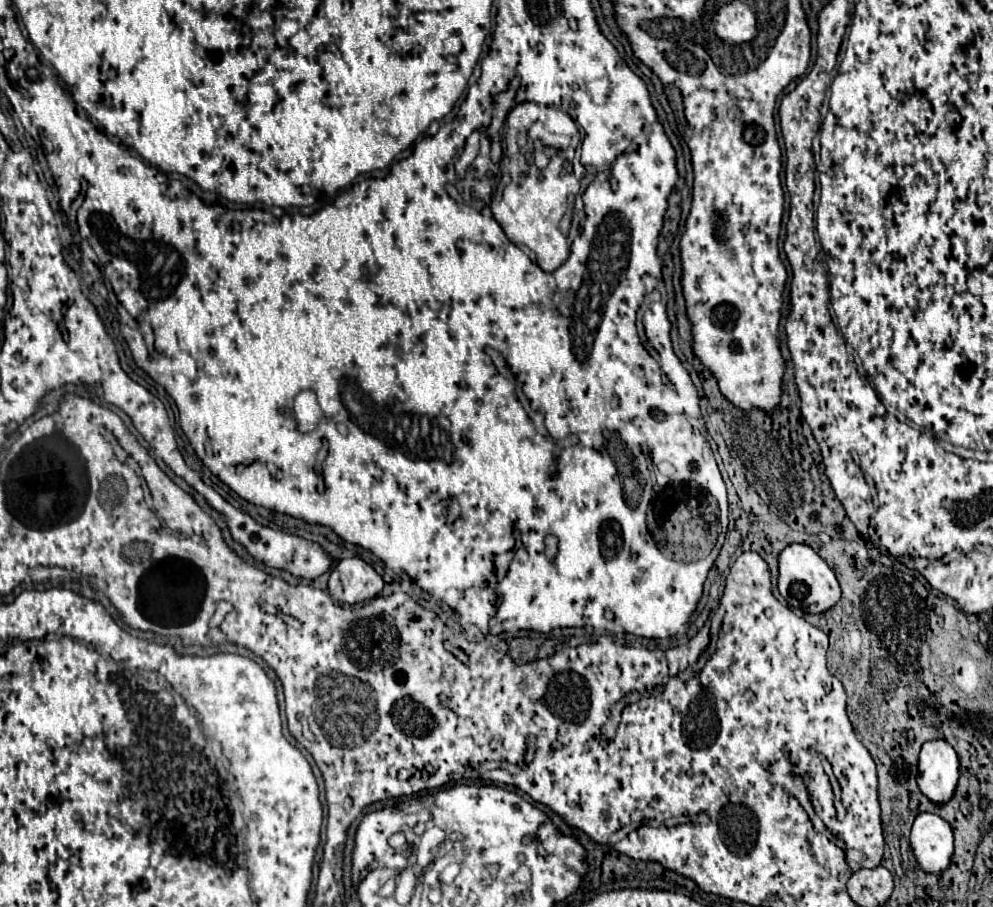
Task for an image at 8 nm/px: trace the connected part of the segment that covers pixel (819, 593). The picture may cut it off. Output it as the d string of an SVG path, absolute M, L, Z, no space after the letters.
M791 543L779 553L779 593L783 599L797 599L801 605L793 607L805 613L823 613L841 597L839 581L833 569L809 545L803 543Z

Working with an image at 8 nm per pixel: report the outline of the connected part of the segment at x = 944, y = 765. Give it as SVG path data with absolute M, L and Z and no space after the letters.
M927 741L919 755L919 789L935 805L947 803L957 787L959 761L947 741Z

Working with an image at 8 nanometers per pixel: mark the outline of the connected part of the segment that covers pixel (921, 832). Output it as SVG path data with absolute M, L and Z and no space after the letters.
M933 813L917 815L911 829L911 847L921 869L929 873L943 871L953 855L951 825Z

